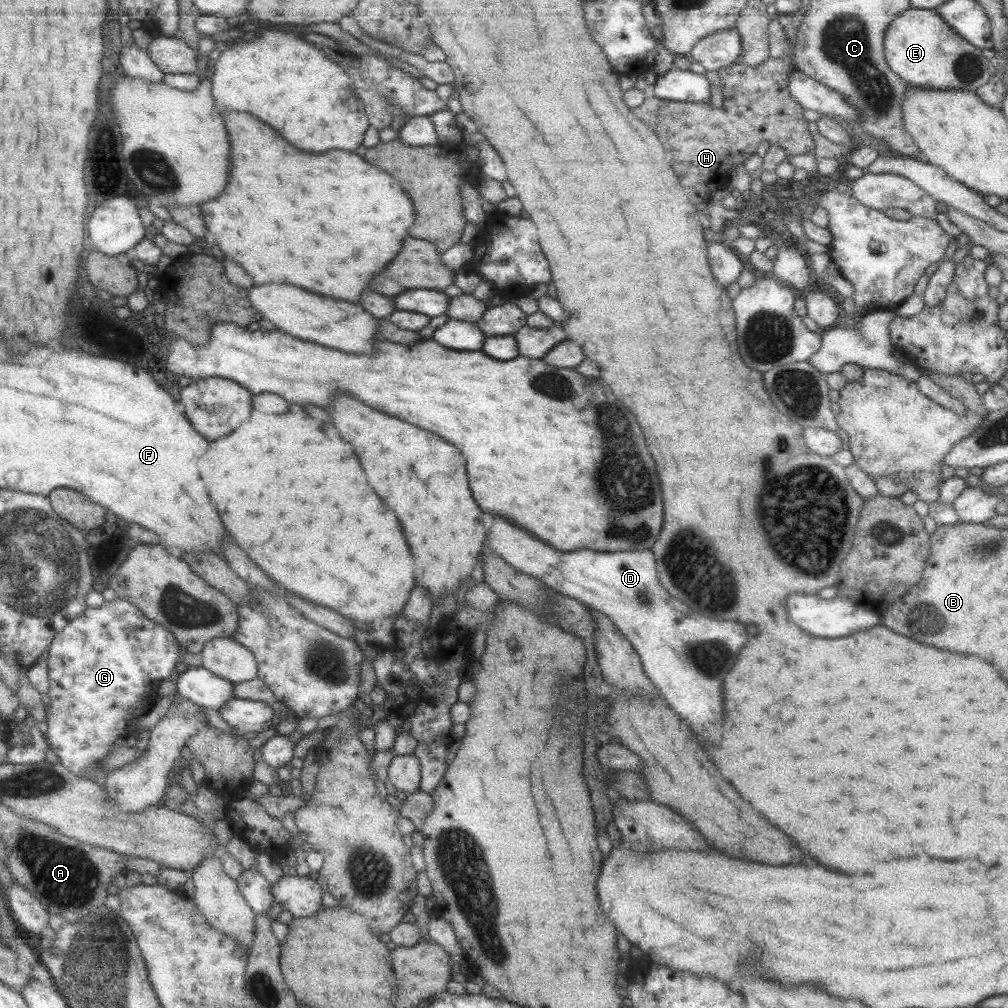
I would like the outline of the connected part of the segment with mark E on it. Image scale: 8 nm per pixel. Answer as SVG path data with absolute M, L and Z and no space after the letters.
M909 7L899 13L887 26L884 40L887 67L906 85L975 92L992 76L989 60L981 56L982 50L960 38L934 10Z

